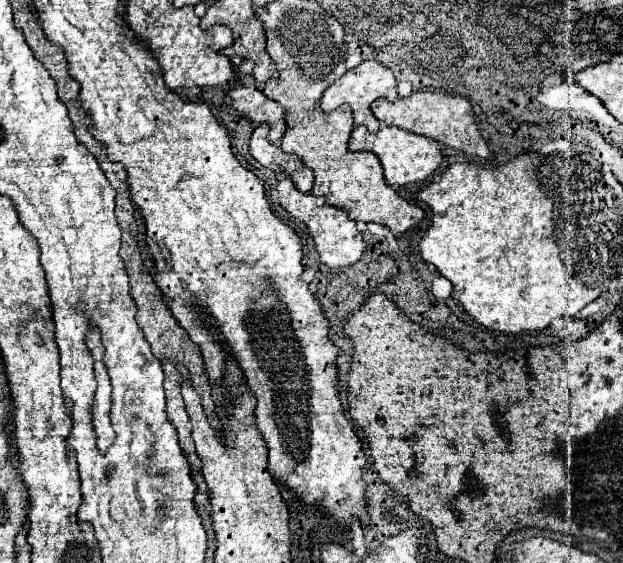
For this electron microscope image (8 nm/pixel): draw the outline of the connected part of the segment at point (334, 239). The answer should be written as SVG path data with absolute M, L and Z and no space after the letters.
M289 177L279 181L277 193L279 193L279 203L283 205L283 209L307 225L311 237L315 239L317 253L319 253L319 259L323 265L327 265L331 269L339 269L339 267L355 265L363 257L367 247L365 247L365 241L361 237L361 231L357 229L357 223L353 219L349 219L349 215L343 209L331 207L325 201L325 197L315 197L311 193L297 191Z

